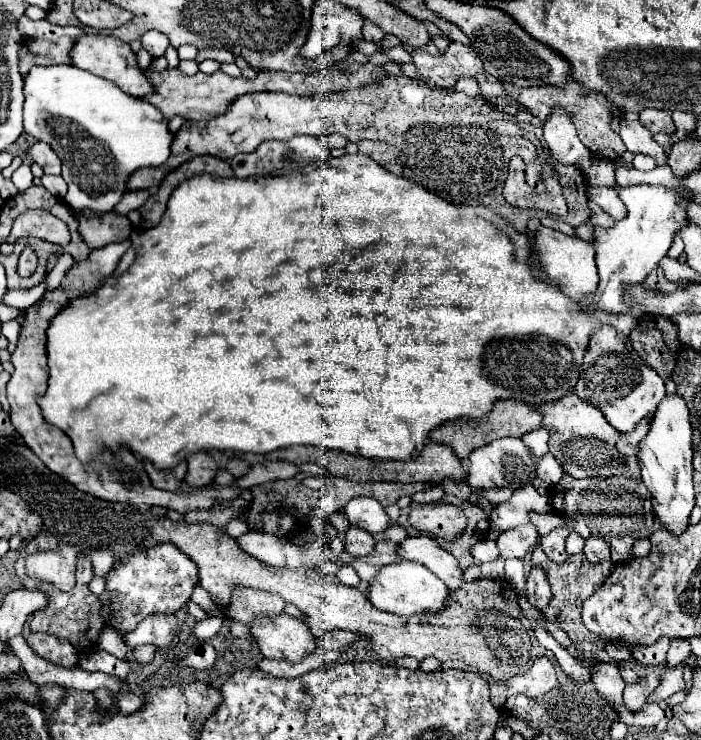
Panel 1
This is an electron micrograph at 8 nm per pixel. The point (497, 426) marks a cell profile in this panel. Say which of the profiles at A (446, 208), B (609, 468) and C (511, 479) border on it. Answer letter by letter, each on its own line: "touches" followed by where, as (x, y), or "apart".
A: touches (484, 415)
B: touches (541, 417)
C: touches (487, 444)

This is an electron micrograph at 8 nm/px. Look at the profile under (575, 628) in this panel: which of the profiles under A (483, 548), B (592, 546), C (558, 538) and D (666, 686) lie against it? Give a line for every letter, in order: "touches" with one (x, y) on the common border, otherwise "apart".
A: apart
B: touches (587, 558)
C: touches (550, 558)
D: apart

